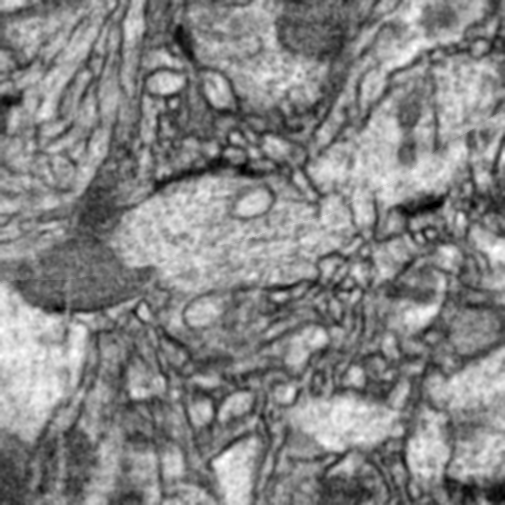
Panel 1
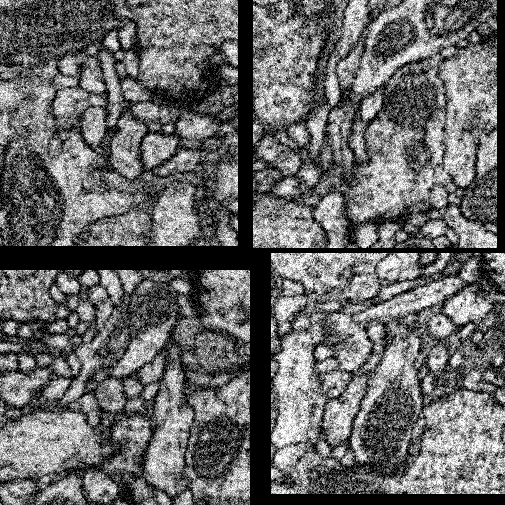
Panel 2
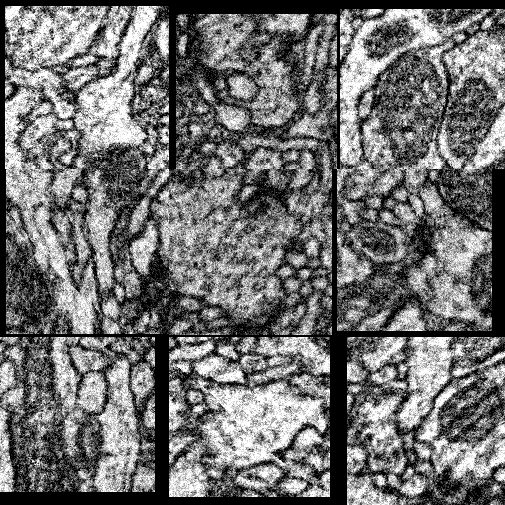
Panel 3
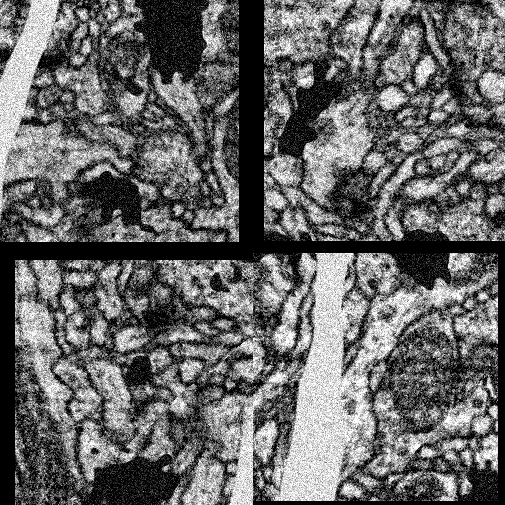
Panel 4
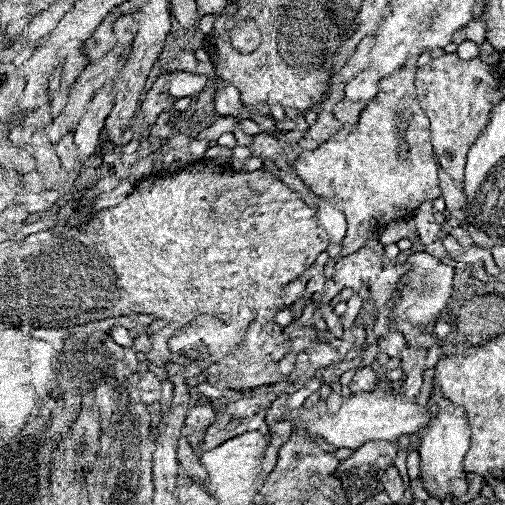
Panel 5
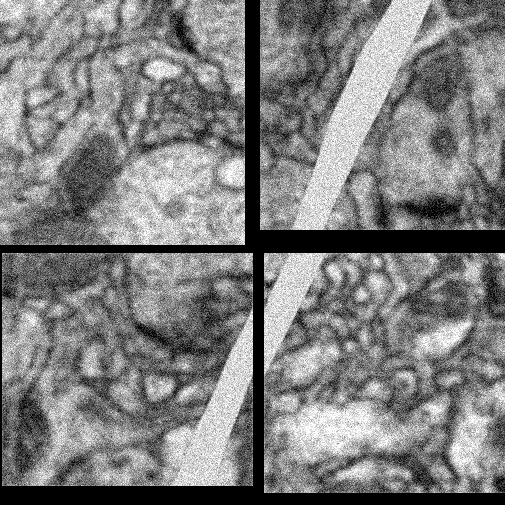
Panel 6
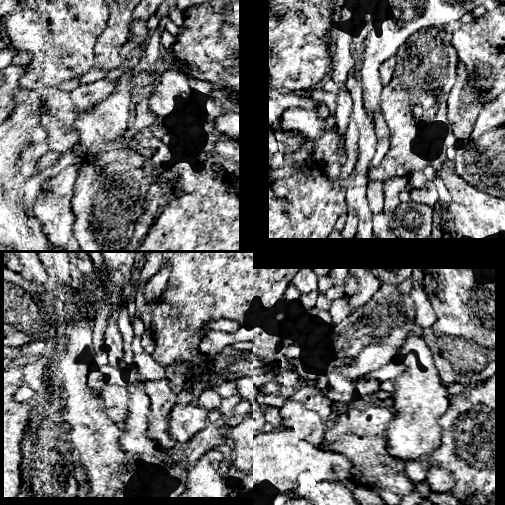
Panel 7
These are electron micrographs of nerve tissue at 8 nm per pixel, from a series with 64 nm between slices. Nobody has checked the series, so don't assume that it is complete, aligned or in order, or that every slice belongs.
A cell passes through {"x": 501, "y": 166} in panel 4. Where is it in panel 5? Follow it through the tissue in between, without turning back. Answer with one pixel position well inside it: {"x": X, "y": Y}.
{"x": 269, "y": 147}

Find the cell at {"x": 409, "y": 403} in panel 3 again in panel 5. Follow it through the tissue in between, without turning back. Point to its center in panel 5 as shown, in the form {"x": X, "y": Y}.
{"x": 441, "y": 452}

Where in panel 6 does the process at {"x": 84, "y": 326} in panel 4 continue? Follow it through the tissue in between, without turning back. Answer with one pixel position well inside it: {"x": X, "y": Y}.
{"x": 94, "y": 320}

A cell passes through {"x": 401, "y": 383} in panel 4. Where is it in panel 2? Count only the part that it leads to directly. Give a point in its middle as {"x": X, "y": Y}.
{"x": 405, "y": 147}

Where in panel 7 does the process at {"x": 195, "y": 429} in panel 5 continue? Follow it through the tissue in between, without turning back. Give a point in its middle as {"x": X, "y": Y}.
{"x": 186, "y": 421}

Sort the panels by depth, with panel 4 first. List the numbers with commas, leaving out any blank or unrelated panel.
4, 3, 7, 2, 6, 1, 5

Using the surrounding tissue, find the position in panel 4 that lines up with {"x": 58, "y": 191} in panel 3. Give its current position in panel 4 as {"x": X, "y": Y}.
{"x": 294, "y": 225}

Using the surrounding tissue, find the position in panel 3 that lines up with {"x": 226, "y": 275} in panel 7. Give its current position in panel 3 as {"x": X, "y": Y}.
{"x": 197, "y": 256}

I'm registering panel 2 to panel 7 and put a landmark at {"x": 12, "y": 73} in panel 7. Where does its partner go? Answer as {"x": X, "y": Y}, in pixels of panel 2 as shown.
{"x": 282, "y": 301}

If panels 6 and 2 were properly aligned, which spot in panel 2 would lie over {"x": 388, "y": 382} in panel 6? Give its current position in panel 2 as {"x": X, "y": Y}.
{"x": 101, "y": 395}

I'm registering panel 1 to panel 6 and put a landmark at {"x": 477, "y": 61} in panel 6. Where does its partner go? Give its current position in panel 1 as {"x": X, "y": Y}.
{"x": 450, "y": 81}

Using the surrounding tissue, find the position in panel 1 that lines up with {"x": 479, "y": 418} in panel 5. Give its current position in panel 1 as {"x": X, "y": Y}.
{"x": 462, "y": 428}

